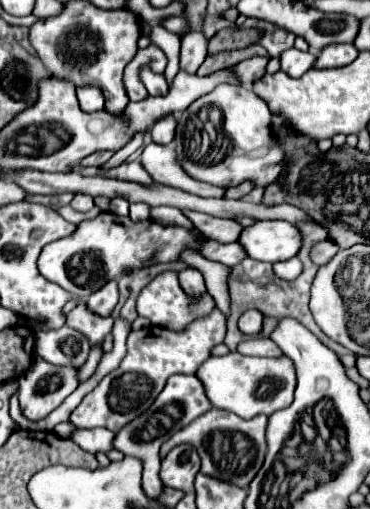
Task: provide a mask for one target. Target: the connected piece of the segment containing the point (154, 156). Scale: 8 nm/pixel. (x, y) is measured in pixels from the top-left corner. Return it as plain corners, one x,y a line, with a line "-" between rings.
155,142
147,144
141,154
141,164
153,176
153,180
163,186
173,186
203,198
223,198
225,194
225,188
197,182
195,178
185,174
185,170
177,164
175,150
169,146
161,146

